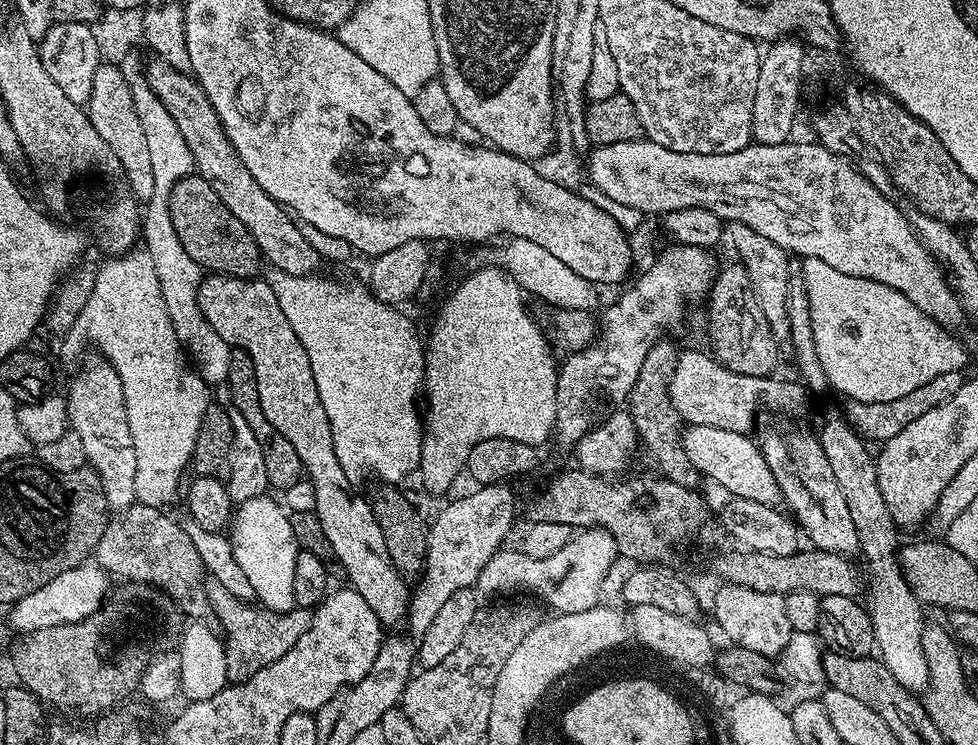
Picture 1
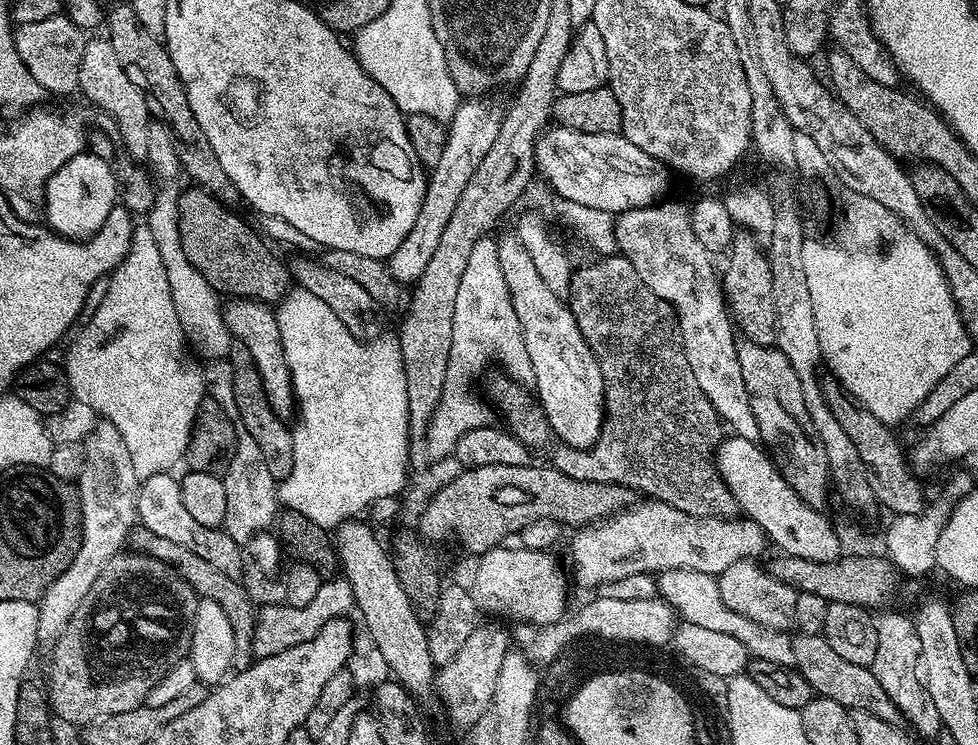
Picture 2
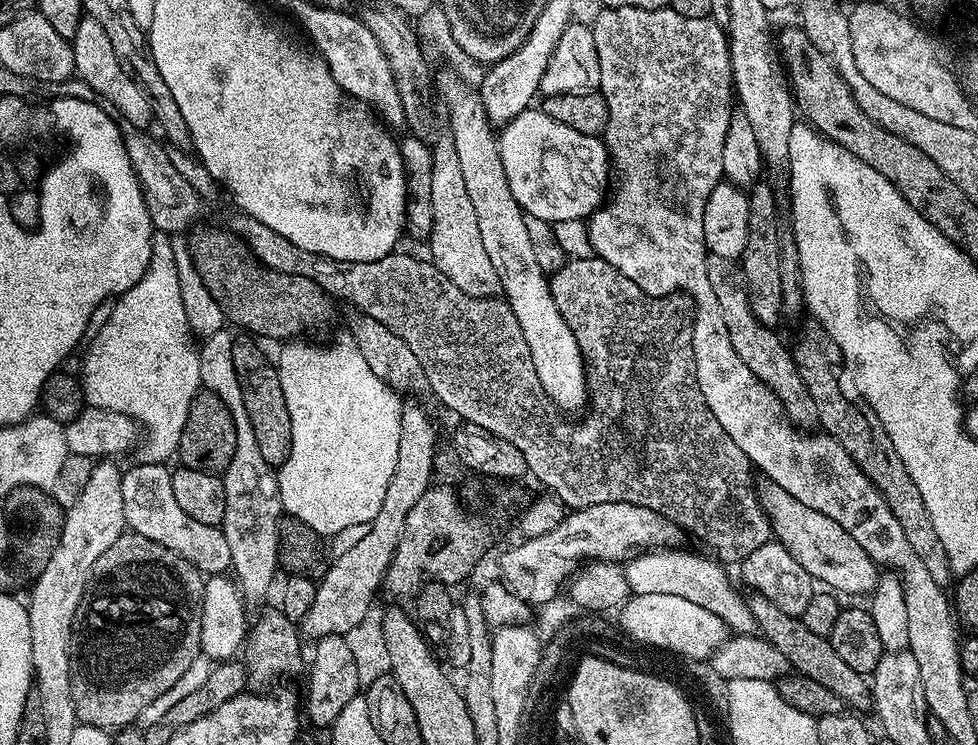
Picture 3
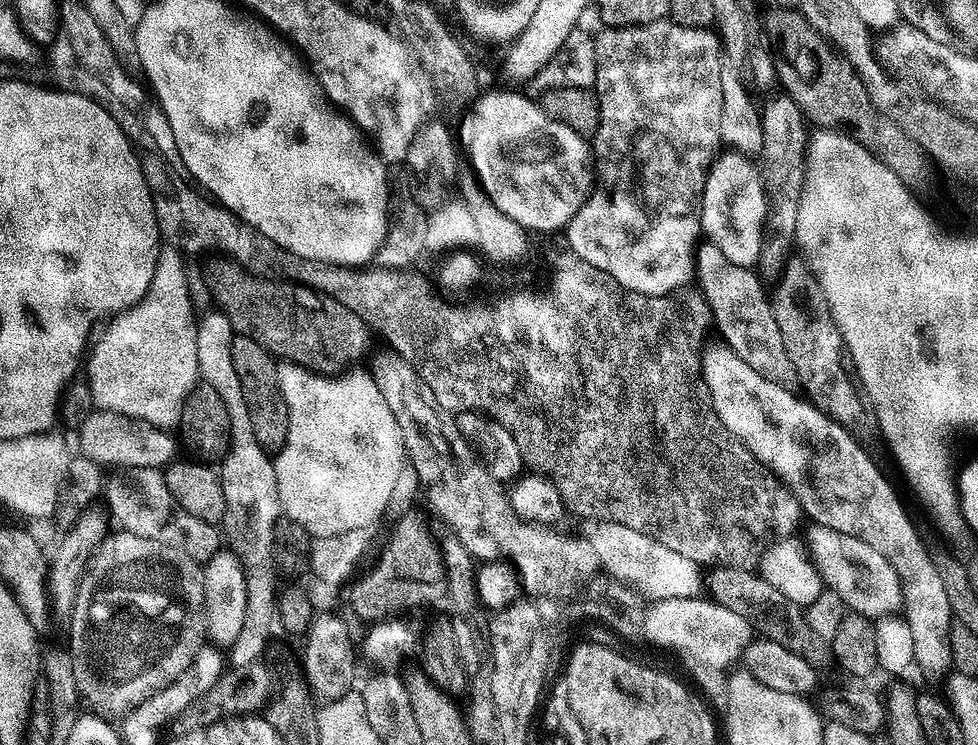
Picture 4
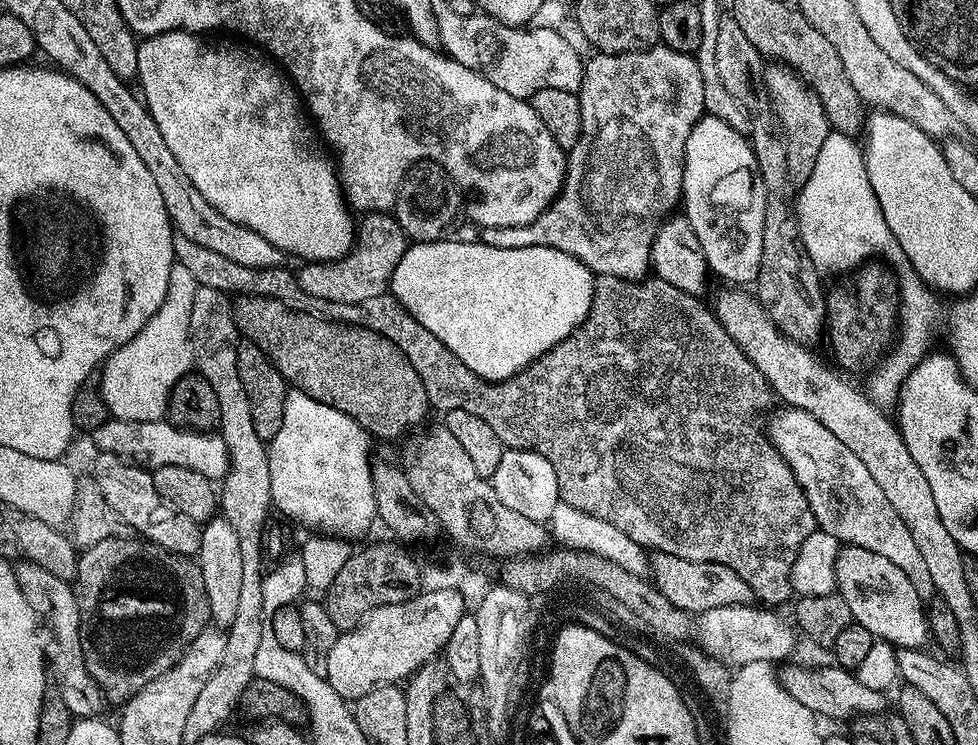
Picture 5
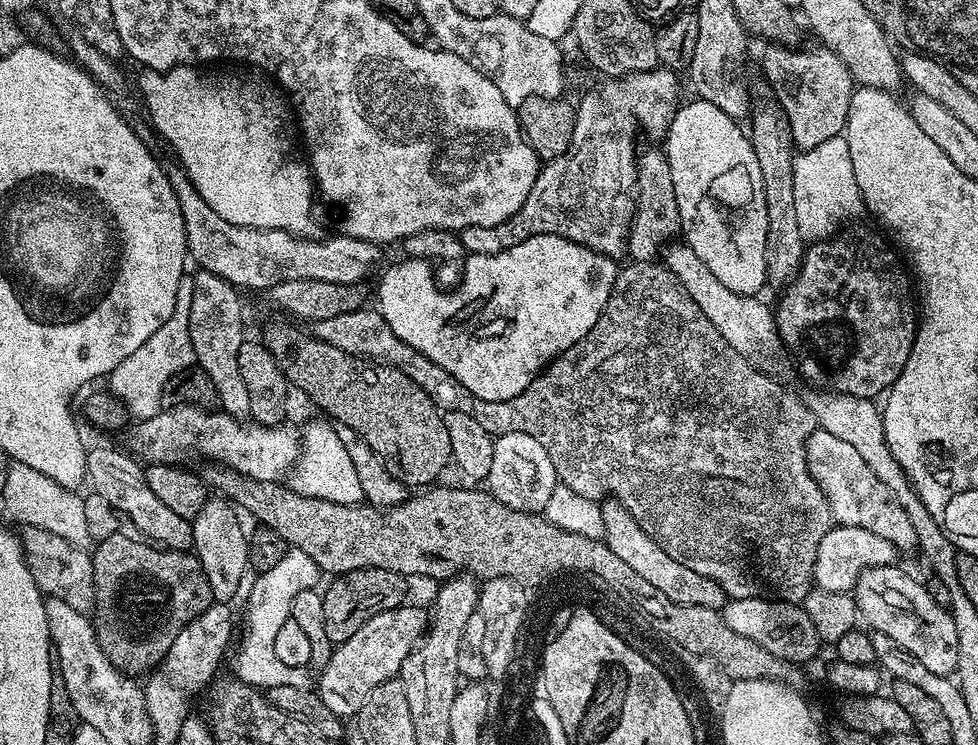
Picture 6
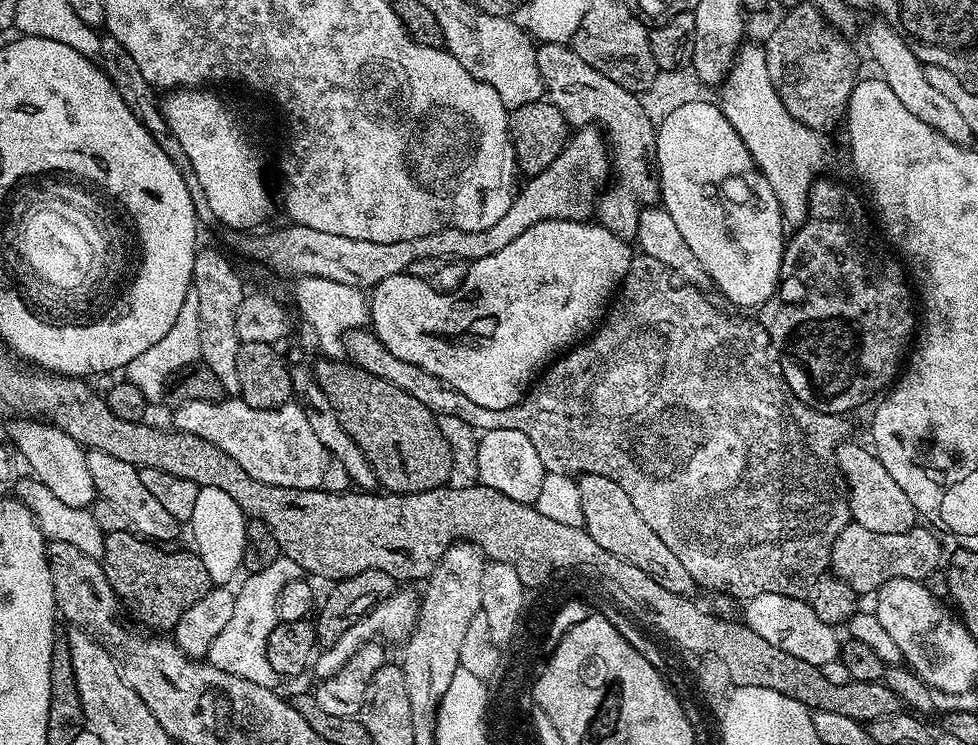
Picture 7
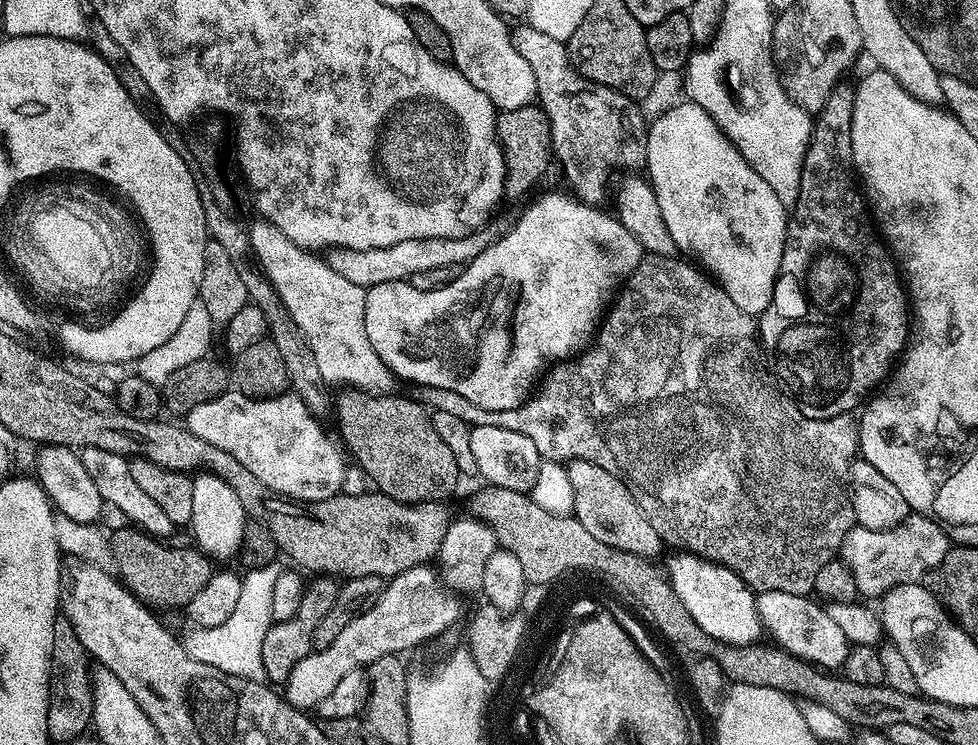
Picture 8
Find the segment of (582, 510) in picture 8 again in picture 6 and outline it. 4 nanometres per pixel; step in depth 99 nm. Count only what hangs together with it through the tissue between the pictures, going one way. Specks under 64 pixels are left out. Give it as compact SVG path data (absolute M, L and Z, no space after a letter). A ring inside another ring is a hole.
M611 498L605 499L600 504L600 517L604 527L602 539L608 545L608 549L614 554L618 554L618 558L622 558L622 562L627 562L641 578L646 578L646 582L650 582L650 586L662 590L662 594L666 594L666 598L670 598L670 602L678 602L682 606L723 609L726 597L722 586L718 586L718 582L698 574L698 570L690 570L690 566L682 566L682 562L678 562L678 558L670 558L670 554L666 554L666 550L662 550L659 542L650 538L650 534L646 534L646 530L642 530L642 526L636 521L634 514L630 514L630 510L626 510L626 506L622 506L617 500Z

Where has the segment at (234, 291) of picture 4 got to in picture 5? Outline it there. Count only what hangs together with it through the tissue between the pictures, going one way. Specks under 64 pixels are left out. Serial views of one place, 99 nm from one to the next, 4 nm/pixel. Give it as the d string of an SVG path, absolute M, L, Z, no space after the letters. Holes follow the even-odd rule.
M241 296L234 311L237 333L270 358L285 382L295 391L342 410L360 423L369 437L403 441L430 413L426 386L422 386L418 370L382 334L319 315L299 316L299 311L269 296Z

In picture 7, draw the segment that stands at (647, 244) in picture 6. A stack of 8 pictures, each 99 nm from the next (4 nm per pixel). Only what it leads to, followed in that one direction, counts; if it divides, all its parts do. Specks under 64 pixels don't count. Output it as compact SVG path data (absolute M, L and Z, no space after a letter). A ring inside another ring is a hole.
M541 43L536 48L536 61L547 99L562 110L569 125L588 126L595 122L602 129L610 149L611 167L615 175L616 172L620 175L620 184L613 183L612 193L603 197L602 223L621 240L635 241L641 211L638 206L652 206L661 199L660 173L655 161L657 125L646 118L637 93L618 86L618 82L610 82L606 74L598 74L598 70L586 66L568 44Z

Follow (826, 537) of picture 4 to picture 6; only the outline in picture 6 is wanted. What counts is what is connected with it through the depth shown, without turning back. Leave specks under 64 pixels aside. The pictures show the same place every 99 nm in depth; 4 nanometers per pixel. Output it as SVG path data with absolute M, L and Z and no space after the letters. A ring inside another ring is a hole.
M891 564L867 568L858 578L854 595L859 615L872 632L886 634L886 638L893 640L898 648L914 654L914 658L918 658L918 662L922 662L922 666L926 666L926 670L932 670L934 674L951 677L955 673L958 666L958 630L954 628L954 618L949 609L938 606L938 602L930 598L919 579L916 581L914 577L907 576L900 566Z

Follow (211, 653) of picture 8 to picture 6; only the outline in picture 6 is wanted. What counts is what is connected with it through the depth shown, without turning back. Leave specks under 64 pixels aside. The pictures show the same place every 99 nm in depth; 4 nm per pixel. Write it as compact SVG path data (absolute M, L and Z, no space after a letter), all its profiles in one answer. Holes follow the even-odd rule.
M288 548L282 562L277 562L272 569L259 573L255 577L252 589L248 592L248 605L244 612L248 615L249 624L245 626L244 633L239 633L240 649L236 652L235 679L243 684L250 684L254 688L267 690L274 686L309 687L308 672L302 668L286 666L284 660L278 659L274 654L274 638L276 630L287 622L292 614L290 602L294 602L294 594L298 590L316 588L322 579L320 567L304 550Z

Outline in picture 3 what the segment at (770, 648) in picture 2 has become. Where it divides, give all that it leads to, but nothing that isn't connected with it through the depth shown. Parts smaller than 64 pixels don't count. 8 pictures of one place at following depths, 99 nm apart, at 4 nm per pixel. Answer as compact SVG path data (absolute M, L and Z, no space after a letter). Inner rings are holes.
M682 549L644 550L632 556L622 568L629 589L635 594L675 594L718 615L733 631L751 629L752 615L748 611L747 601L730 584L727 569L711 557L704 558Z

